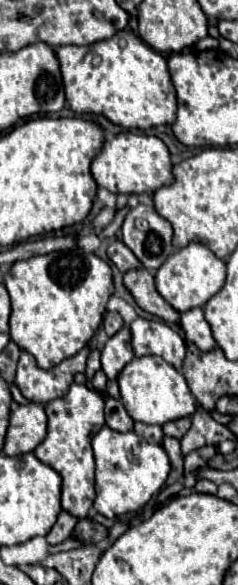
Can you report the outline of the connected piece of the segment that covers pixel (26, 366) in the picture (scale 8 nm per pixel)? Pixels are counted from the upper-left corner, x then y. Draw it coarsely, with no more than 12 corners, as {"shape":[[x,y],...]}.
{"shape":[[102,324],[82,351],[40,369],[22,351],[16,385],[26,399],[46,405],[68,393],[98,347]]}

